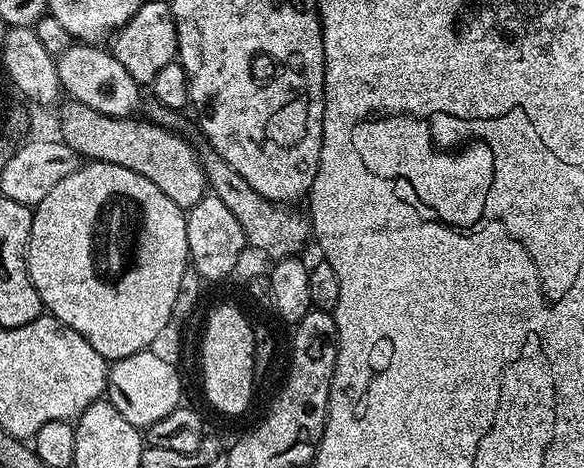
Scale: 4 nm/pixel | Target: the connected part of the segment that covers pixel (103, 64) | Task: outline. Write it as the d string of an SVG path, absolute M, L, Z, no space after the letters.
M73 43L58 54L55 66L62 92L70 100L85 103L85 107L93 107L101 115L130 117L136 112L141 86L106 48L95 43Z

